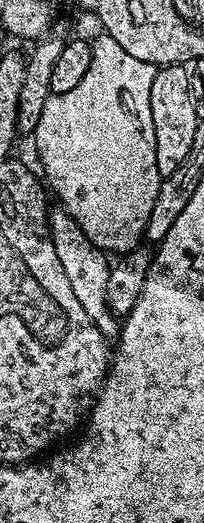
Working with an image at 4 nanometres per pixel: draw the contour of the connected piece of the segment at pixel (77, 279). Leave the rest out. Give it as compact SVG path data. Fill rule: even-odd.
M54 206L48 212L50 218L50 237L52 246L56 246L56 255L60 257L60 266L64 266L64 274L68 274L68 282L72 286L72 294L76 294L80 306L84 306L84 314L107 338L114 338L120 332L120 320L110 311L108 306L108 274L112 267L107 253L89 240L80 230L79 224L61 206Z

